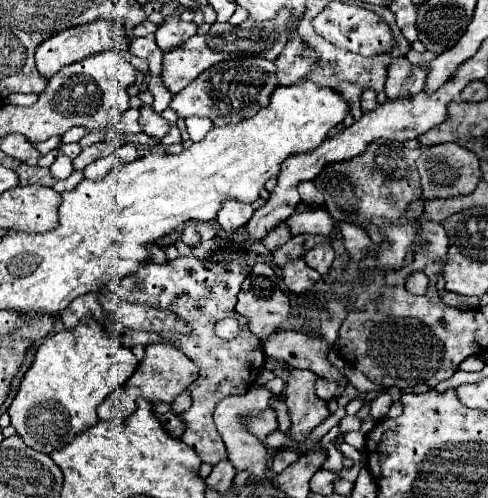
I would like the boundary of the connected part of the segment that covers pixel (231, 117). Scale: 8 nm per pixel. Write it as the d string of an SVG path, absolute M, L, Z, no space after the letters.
M238 57L212 65L200 73L186 89L172 97L170 109L178 117L208 117L216 127L240 123L246 117L254 117L262 107L270 103L270 95L276 89L274 85L274 63L262 57Z

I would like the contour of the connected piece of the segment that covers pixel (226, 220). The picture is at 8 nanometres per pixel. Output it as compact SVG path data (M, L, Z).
M226 201L226 205L222 205L222 209L218 211L216 221L224 233L232 233L232 231L238 231L240 227L244 227L250 221L252 213L254 213L252 205L238 203L238 201Z

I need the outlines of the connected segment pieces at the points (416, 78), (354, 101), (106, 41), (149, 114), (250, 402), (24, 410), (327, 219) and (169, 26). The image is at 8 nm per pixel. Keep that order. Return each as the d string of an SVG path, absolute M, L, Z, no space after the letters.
M406 57L396 59L390 69L388 69L388 79L386 79L386 97L388 99L412 99L414 93L420 93L424 89L426 81L426 69L414 67L406 61Z
M342 83L342 95L344 99L352 105L352 111L350 115L354 117L354 121L358 121L362 117L362 111L360 111L360 95L362 95L362 89L358 85L348 85L348 83Z
M112 19L108 21L96 21L94 25L82 25L78 29L66 29L50 39L46 39L38 49L36 49L36 67L38 71L42 73L42 77L50 79L52 75L56 75L62 67L66 65L72 65L76 61L82 61L86 57L92 57L92 55L98 55L98 53L104 53L108 49L114 49L114 51L120 51L122 47L128 45L128 35L124 31L124 27Z
M146 105L140 109L138 123L140 123L142 133L146 133L148 137L154 137L154 139L162 139L170 131L170 125L166 123L166 119L156 115L154 109L146 107Z
M254 385L248 389L246 395L232 395L232 397L226 397L214 411L214 421L216 421L216 427L218 427L218 433L222 435L224 443L226 443L226 449L228 449L228 461L234 465L236 471L248 471L252 479L262 479L264 473L266 473L266 455L268 455L268 449L250 433L246 433L246 427L244 427L244 421L240 415L246 415L246 413L262 413L264 409L268 409L268 401L272 397L272 391L264 385Z
M82 319L74 331L62 331L52 337L46 337L42 341L42 345L36 349L34 363L28 369L28 373L24 375L18 395L8 409L12 427L22 437L22 441L32 449L46 453L46 455L60 451L68 443L72 443L76 435L80 435L82 431L86 431L98 423L96 407L102 403L102 399L108 393L122 387L128 381L128 377L134 373L136 367L138 367L138 359L130 349L126 349L118 341L110 339L106 335L106 331L94 319Z
M316 209L316 211L302 211L302 213L292 213L286 221L286 225L290 227L292 235L328 235L334 221L332 217L324 211L324 209Z
M166 17L166 21L156 31L156 45L162 51L170 51L180 47L186 39L196 35L196 23L184 23L176 17Z

